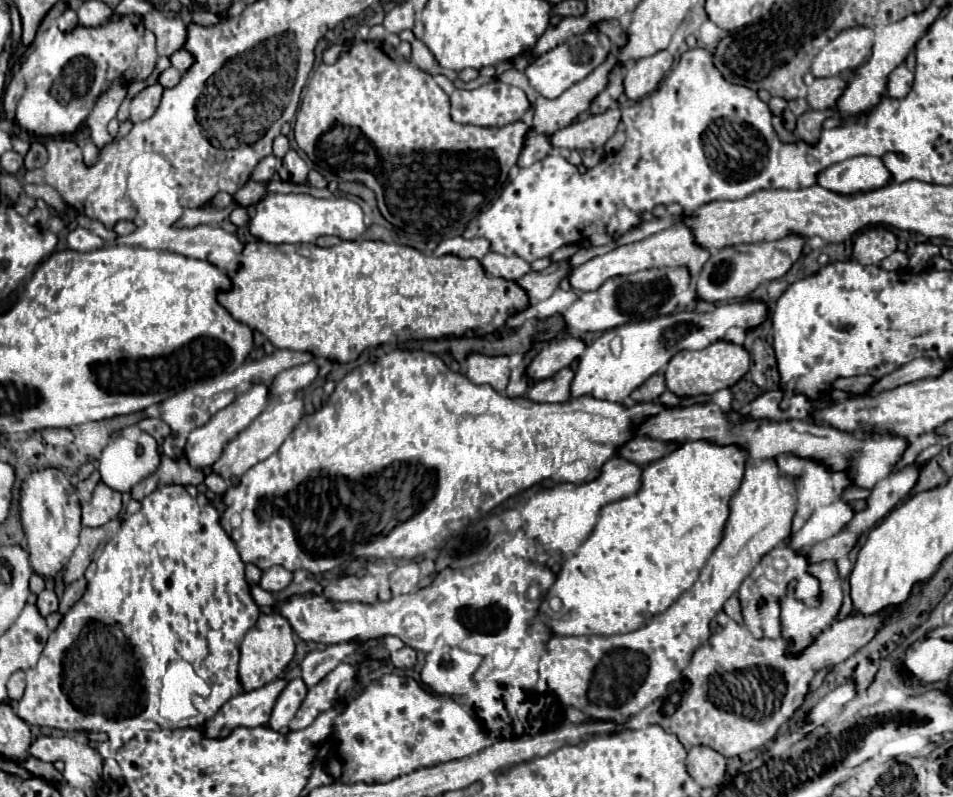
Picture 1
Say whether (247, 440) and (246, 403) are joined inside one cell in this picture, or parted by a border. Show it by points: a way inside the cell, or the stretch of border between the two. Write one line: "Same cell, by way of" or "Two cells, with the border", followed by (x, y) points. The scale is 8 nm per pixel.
Two cells, with the border (210, 467), (220, 458), (226, 443), (234, 439), (238, 433), (245, 431), (246, 427), (249, 427), (252, 421), (270, 406)

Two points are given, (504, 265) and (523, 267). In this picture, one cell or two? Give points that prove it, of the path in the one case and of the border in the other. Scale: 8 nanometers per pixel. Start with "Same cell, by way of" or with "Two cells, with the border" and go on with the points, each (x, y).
Same cell, by way of (514, 261)

